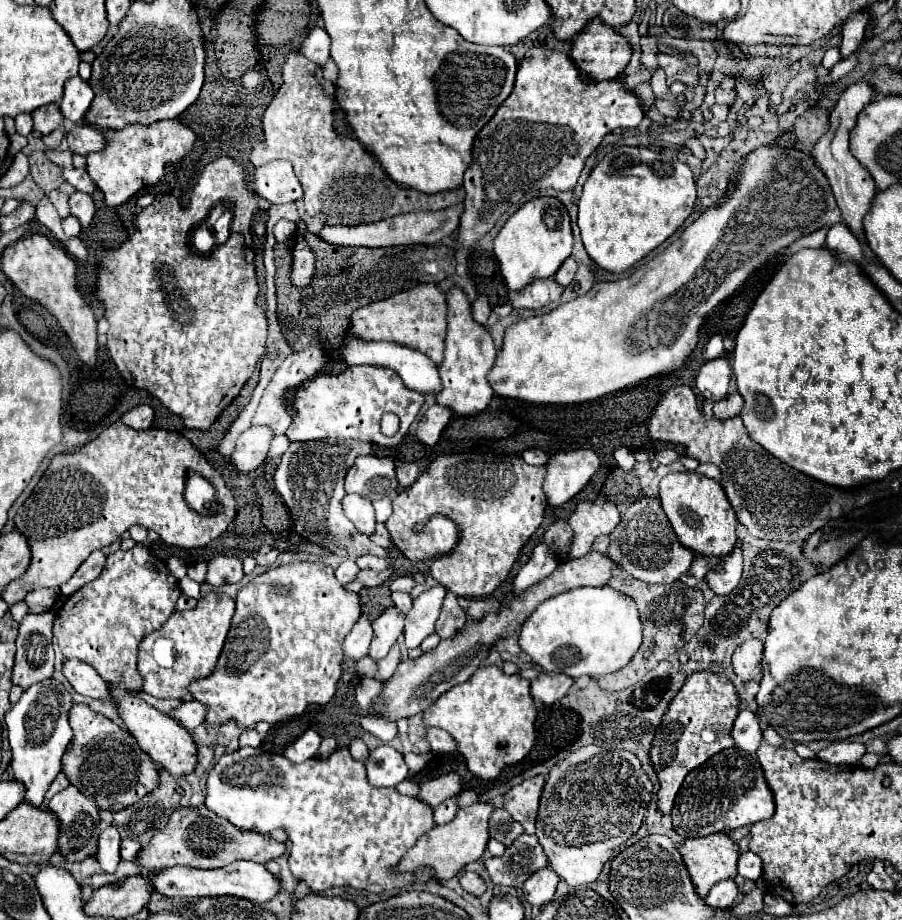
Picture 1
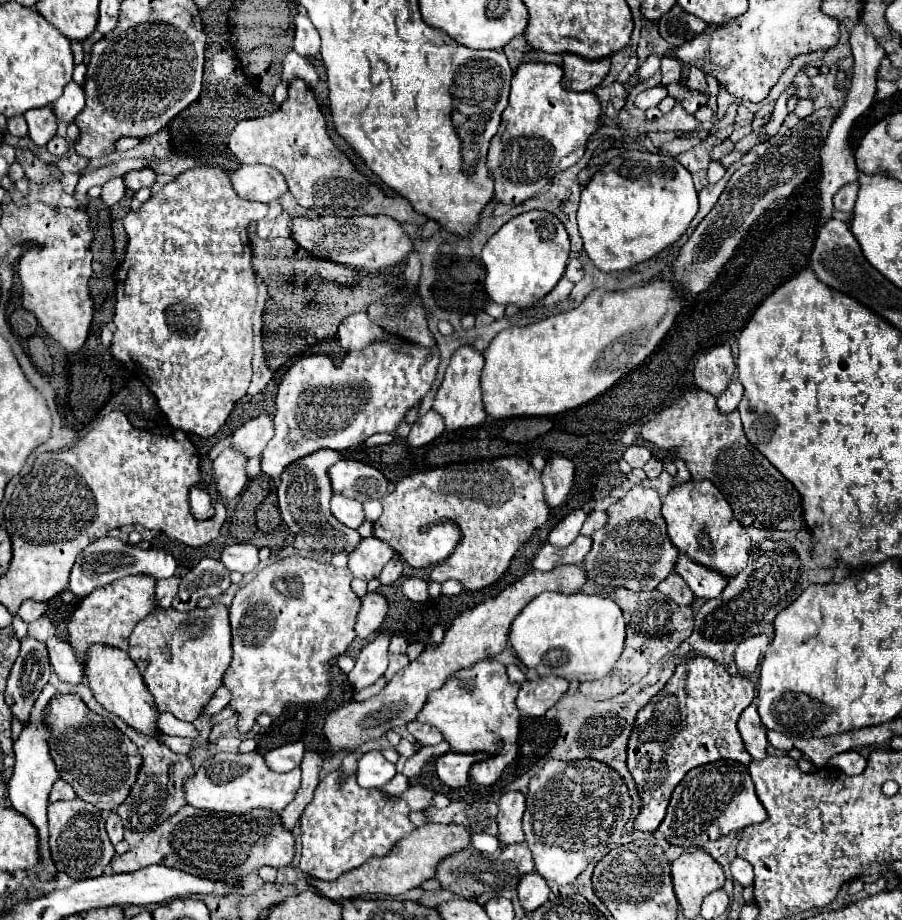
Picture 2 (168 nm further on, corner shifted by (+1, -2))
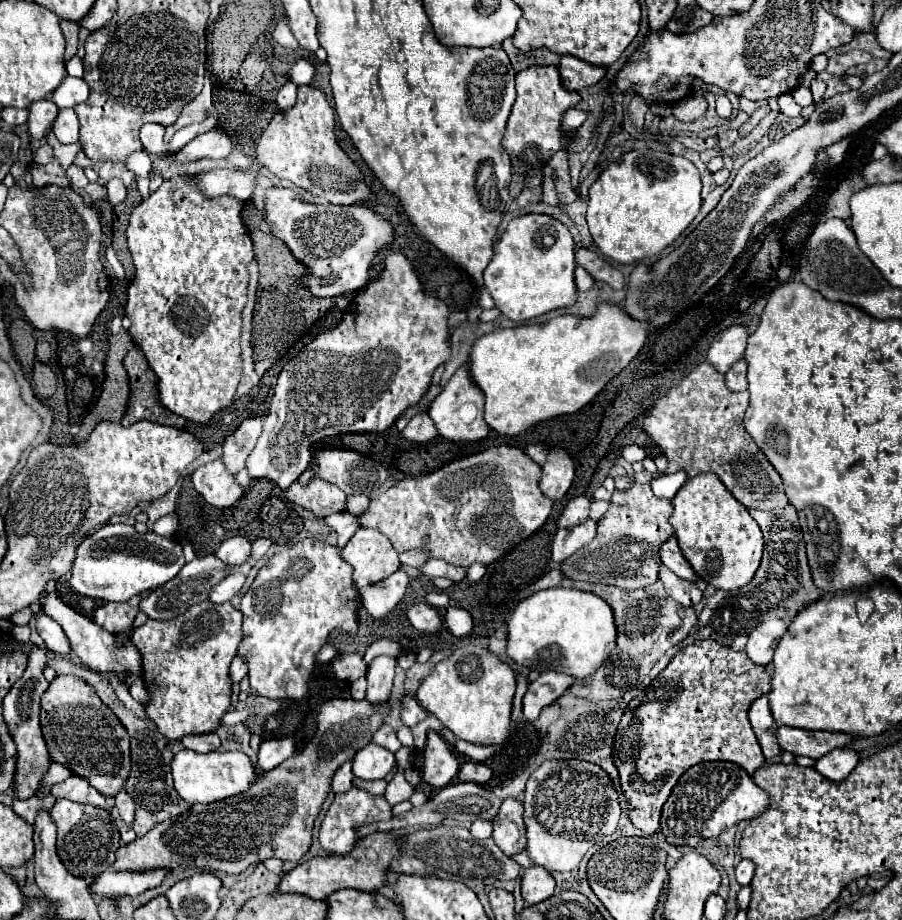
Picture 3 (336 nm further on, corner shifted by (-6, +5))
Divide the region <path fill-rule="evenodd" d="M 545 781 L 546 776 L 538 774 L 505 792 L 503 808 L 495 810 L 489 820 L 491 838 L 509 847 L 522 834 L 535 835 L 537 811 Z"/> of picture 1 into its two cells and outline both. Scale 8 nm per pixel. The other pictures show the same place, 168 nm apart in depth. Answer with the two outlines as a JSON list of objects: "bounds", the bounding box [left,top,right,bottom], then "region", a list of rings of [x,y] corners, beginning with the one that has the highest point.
[{"bounds":[503,774,545,835],"region":[[[544,774],[532,776],[508,789],[503,797],[503,808],[509,812],[512,819],[520,822],[525,833],[530,835],[535,835],[537,811],[545,781]]]},{"bounds":[489,808,525,847],"region":[[[504,808],[492,813],[492,818],[489,820],[489,832],[491,838],[500,840],[500,843],[505,844],[506,847],[525,834],[522,824],[512,819],[512,816]]]}]

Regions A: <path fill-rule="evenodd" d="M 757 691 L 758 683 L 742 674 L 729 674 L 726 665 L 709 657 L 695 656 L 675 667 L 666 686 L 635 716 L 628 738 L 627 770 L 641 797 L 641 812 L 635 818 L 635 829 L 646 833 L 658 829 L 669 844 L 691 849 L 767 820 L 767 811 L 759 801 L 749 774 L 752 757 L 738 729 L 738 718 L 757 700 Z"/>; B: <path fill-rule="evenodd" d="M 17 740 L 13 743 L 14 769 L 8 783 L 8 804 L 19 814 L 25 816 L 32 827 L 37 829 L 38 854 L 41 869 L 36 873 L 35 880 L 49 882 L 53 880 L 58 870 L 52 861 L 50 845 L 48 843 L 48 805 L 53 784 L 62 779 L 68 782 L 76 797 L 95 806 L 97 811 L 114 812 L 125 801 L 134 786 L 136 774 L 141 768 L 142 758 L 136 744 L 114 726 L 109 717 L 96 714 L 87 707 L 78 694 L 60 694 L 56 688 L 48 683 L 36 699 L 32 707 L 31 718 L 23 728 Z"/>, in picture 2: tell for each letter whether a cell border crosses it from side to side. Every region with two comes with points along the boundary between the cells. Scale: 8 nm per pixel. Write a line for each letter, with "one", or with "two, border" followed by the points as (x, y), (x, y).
A: two, border (747, 766), (730, 759), (718, 759), (692, 768), (672, 790), (658, 828)
B: two, border (57, 692), (46, 704), (43, 718), (45, 726), (49, 730), (49, 754), (60, 778)

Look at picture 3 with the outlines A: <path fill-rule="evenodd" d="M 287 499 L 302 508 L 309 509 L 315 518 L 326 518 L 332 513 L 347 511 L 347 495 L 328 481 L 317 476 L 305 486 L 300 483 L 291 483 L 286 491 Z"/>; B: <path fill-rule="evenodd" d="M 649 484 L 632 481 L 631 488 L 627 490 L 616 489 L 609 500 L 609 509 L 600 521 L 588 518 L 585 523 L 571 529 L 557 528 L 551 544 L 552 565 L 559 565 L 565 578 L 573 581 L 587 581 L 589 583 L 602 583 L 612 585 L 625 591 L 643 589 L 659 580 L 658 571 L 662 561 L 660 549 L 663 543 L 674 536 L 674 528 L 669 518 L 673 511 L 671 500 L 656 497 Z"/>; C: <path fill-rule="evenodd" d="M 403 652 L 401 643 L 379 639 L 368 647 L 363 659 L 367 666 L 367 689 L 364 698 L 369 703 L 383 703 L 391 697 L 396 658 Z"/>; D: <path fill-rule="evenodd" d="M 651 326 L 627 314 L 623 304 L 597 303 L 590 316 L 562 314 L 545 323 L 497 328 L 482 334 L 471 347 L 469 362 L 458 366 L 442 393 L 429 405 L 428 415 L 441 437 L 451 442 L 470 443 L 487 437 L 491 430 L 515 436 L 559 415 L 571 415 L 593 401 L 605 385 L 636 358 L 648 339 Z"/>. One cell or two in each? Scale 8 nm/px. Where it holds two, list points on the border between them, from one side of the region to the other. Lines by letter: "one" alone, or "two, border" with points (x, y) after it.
A: one
B: two, border (597, 523), (596, 532), (591, 539), (558, 564)
C: two, border (395, 658), (386, 654), (377, 654), (367, 665)
D: two, border (469, 362), (471, 379), (483, 392), (483, 417), (491, 429)

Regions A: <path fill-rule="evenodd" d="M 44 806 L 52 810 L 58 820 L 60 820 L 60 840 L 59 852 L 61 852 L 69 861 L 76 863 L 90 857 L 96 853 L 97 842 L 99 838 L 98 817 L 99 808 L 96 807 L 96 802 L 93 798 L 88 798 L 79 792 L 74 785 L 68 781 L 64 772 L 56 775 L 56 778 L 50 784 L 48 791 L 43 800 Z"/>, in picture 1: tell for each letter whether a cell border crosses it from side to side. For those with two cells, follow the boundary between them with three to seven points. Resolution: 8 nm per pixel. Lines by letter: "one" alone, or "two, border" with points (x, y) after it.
A: two, border (70, 783), (58, 791), (46, 805)

